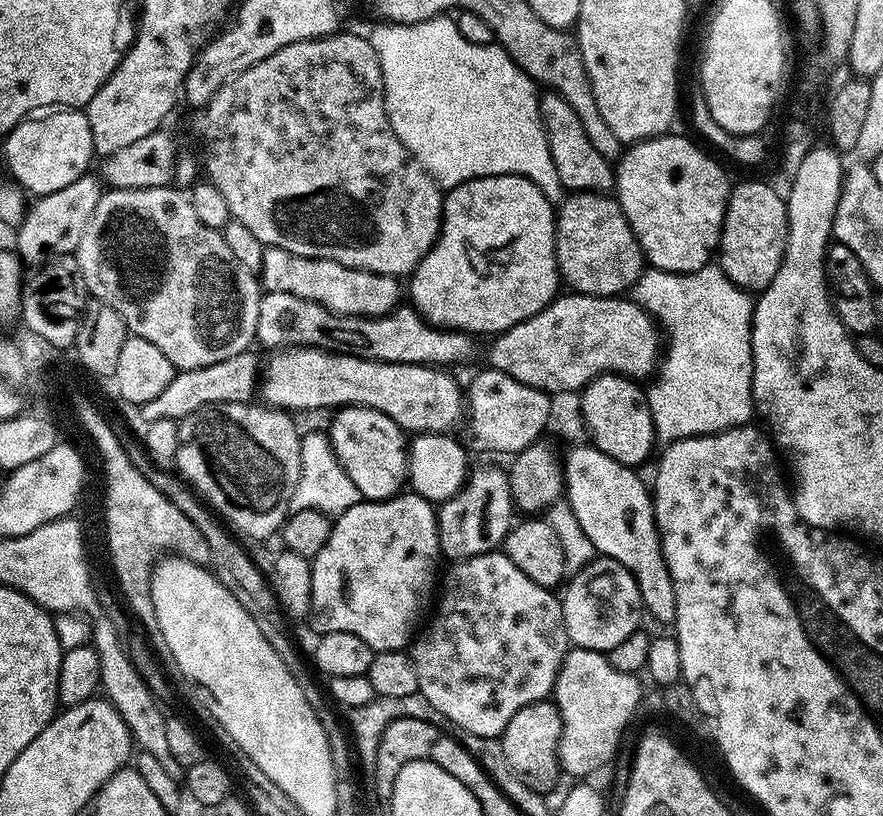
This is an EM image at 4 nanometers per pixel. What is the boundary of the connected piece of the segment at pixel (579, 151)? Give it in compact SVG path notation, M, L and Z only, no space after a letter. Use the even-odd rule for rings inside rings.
M548 90L540 96L540 116L544 119L546 142L550 146L550 158L554 158L554 170L558 170L561 189L569 193L598 192L608 194L614 188L614 168L598 149L590 142L590 134L586 134L586 126L582 126L582 118L574 114L574 106L566 102L558 93Z

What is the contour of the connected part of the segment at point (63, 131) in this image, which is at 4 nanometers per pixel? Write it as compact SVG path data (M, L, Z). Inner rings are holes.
M52 110L23 120L3 140L7 175L33 197L54 194L54 190L70 186L70 182L89 171L88 163L94 160L90 122L80 110Z

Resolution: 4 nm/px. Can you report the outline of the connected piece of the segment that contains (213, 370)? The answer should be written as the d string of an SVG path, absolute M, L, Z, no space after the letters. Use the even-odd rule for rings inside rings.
M249 350L234 354L234 358L226 358L214 366L202 366L198 370L189 372L177 371L175 378L150 402L139 405L138 412L141 421L170 418L177 422L184 417L194 414L194 410L206 407L207 404L229 404L238 402L243 404L251 401L258 392L258 381L262 376L261 361L256 361L255 351Z

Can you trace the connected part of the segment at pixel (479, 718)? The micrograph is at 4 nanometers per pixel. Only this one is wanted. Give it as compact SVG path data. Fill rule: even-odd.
M503 551L458 560L451 567L445 576L443 573L435 605L436 617L428 633L417 635L410 648L412 661L418 670L419 691L434 710L443 714L449 725L470 730L470 734L498 738L522 706L552 696L558 670L570 647L564 625L564 606L555 591L526 578L526 574L522 574L522 570L518 570Z

